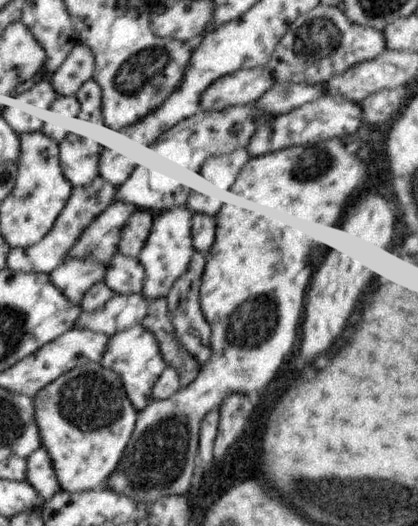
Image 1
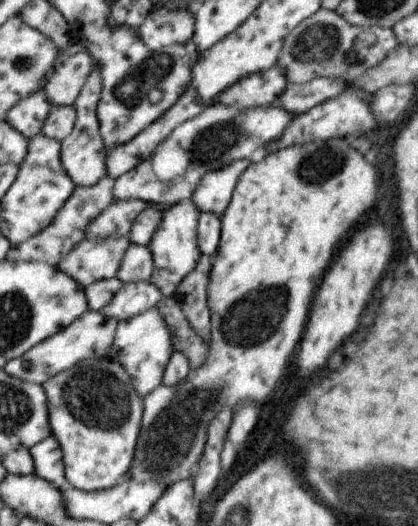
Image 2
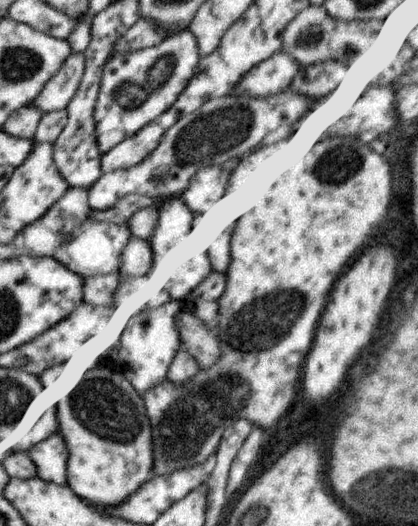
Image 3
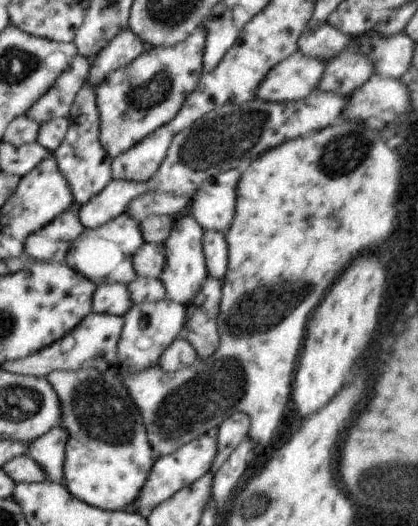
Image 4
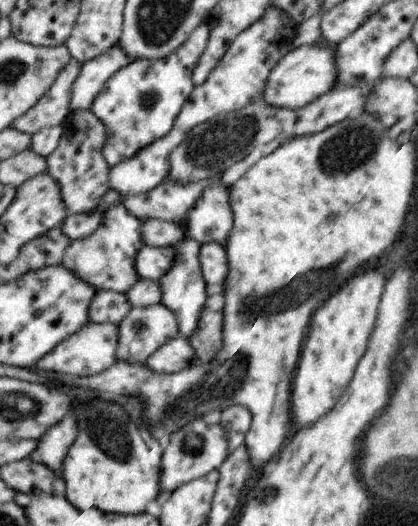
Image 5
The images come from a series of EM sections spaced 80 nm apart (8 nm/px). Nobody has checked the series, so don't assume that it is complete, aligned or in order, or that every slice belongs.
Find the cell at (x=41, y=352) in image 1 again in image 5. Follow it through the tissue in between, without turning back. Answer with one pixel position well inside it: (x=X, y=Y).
(x=92, y=350)

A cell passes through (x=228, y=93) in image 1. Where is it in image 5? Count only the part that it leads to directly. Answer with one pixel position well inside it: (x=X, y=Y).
(x=304, y=74)

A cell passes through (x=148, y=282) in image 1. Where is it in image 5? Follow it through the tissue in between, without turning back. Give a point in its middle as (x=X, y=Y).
(x=185, y=293)

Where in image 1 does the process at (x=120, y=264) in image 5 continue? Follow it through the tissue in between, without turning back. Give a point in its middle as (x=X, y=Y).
(x=72, y=278)

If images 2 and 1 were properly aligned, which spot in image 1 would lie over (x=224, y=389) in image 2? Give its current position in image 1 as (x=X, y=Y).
(x=222, y=395)

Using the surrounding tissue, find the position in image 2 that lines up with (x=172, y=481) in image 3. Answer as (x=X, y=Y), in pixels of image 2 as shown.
(x=164, y=474)

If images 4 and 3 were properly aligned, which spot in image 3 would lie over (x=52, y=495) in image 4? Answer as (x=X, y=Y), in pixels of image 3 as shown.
(x=54, y=497)

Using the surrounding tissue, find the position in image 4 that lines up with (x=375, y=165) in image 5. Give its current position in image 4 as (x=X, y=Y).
(x=379, y=161)

